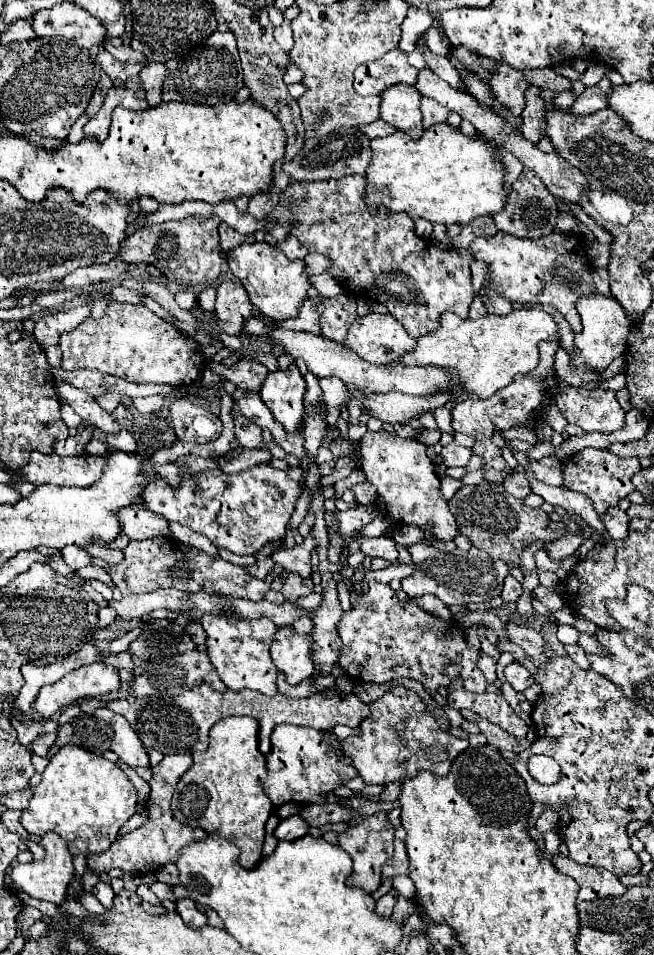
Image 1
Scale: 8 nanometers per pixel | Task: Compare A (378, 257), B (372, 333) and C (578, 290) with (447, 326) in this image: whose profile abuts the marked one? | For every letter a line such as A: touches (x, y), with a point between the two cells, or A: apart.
A: touches (439, 321)
B: touches (408, 353)
C: touches (533, 306)

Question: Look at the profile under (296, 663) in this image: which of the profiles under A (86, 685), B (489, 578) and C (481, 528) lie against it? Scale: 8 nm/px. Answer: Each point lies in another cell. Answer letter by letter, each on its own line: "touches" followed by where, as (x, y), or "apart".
A: apart
B: apart
C: apart

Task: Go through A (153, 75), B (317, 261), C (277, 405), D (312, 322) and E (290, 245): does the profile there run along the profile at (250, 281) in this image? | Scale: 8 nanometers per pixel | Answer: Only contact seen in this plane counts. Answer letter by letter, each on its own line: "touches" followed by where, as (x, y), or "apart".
A: apart
B: touches (305, 268)
C: apart
D: touches (292, 317)
E: touches (286, 255)

